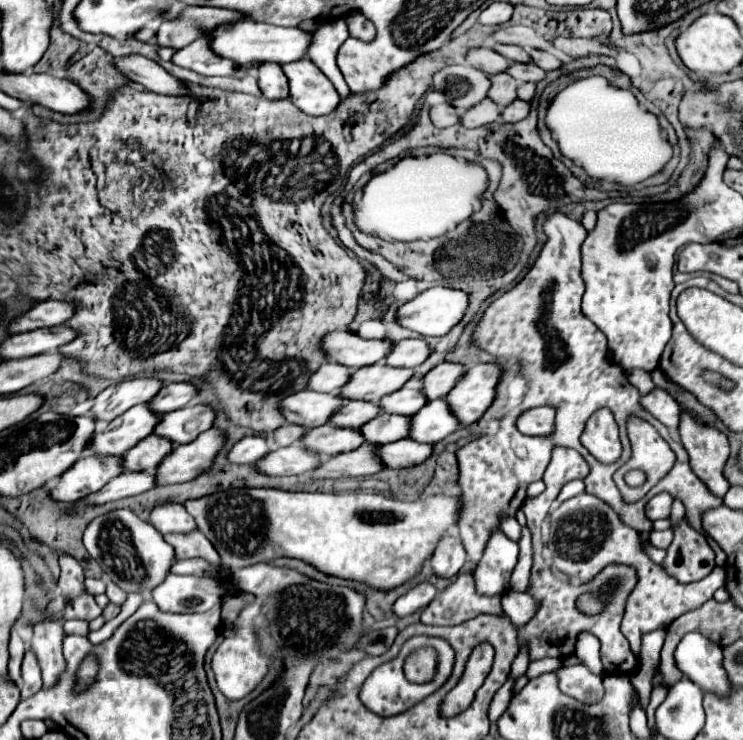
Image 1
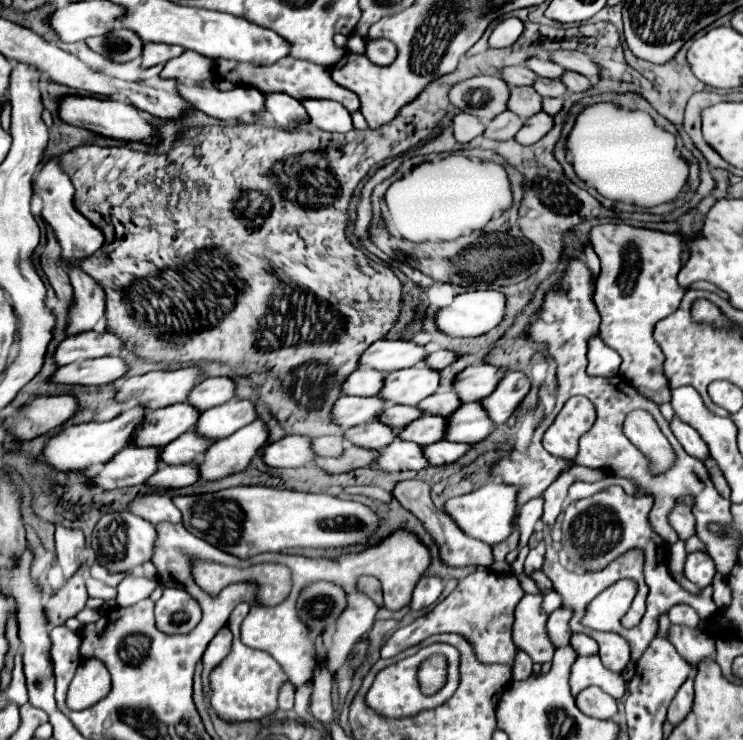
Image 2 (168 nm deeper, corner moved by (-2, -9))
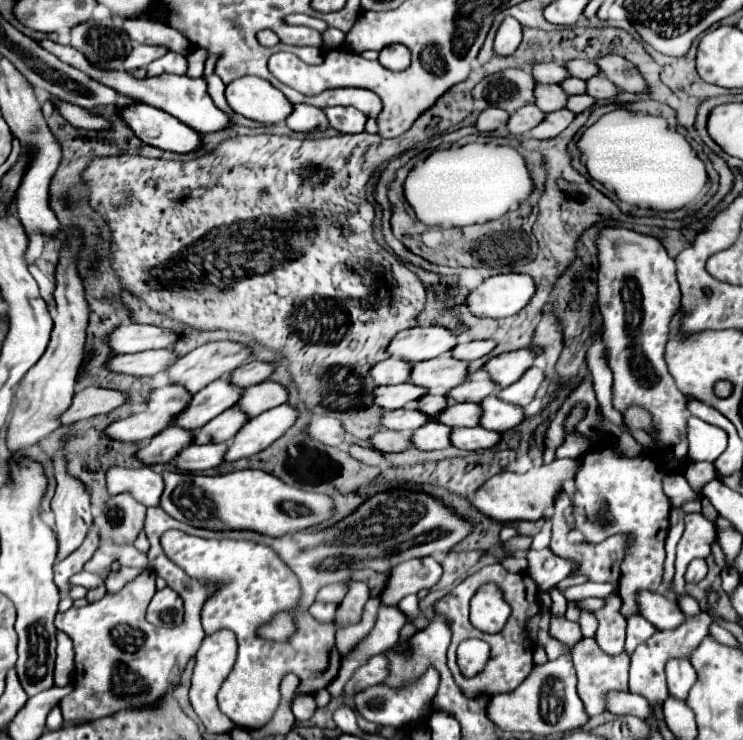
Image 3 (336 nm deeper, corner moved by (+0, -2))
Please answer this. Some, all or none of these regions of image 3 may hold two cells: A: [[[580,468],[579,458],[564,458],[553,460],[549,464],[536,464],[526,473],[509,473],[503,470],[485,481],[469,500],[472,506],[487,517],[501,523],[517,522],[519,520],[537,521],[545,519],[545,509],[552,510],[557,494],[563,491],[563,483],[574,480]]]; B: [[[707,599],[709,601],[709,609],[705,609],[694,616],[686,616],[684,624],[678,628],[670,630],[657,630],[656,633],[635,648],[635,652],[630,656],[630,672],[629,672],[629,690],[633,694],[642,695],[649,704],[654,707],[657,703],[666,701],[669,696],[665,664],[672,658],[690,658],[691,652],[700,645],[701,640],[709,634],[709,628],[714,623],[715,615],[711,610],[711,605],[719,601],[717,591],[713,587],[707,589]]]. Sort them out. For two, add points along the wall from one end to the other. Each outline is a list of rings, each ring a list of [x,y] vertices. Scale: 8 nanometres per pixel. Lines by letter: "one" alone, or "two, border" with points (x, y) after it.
A: one
B: one

